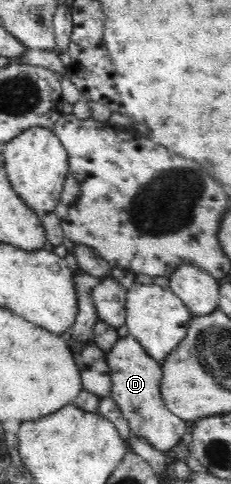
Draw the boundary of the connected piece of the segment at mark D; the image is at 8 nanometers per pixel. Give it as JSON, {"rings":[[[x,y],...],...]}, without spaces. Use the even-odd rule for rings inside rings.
{"rings":[[[131,335],[119,337],[106,352],[106,361],[111,373],[109,396],[119,405],[123,416],[128,420],[133,436],[141,436],[155,450],[162,454],[173,449],[183,437],[187,426],[185,421],[175,416],[160,396],[161,371],[156,361]]]}

